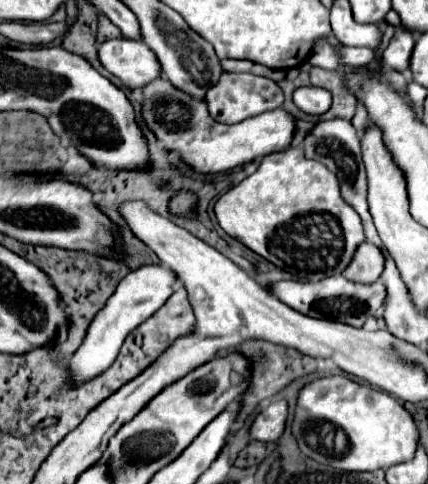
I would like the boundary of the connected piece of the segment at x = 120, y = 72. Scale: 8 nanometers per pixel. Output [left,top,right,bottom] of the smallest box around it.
[99,38,161,88]

